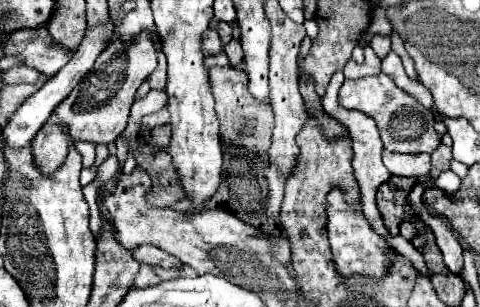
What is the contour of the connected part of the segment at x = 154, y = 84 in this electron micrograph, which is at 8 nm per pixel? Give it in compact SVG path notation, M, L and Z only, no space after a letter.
M158 50L158 68L146 78L146 82L150 84L152 90L164 90L164 82L166 82L166 58L164 58L162 50Z

